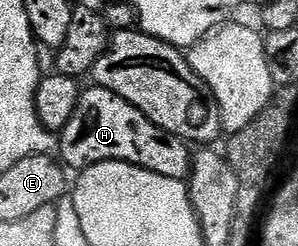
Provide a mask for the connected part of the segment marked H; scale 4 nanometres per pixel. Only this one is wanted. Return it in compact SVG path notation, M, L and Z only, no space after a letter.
M95 84L89 87L81 93L70 124L58 134L58 154L65 167L73 166L73 171L79 172L99 162L128 162L167 178L184 180L191 175L194 154L189 143L158 128L122 96Z

